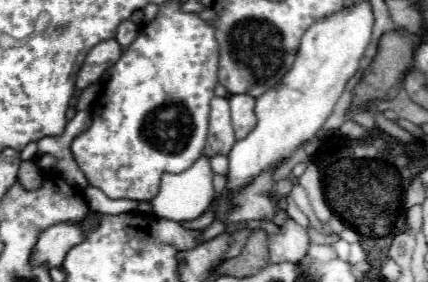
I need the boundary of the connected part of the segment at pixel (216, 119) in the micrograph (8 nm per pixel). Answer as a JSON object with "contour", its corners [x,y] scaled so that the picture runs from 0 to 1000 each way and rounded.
{"contour":[[[500,344],[491,394],[491,472],[477,521],[477,550],[481,557],[500,557],[509,543],[528,550],[547,507],[551,486],[537,436],[537,365],[528,344]]]}

